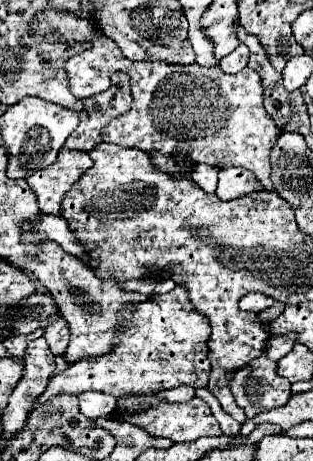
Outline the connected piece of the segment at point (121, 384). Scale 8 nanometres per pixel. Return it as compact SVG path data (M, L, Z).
M177 285L173 291L165 295L151 295L135 307L121 307L117 327L121 327L121 331L115 337L113 351L103 357L71 363L63 373L51 377L45 393L33 407L39 407L51 399L51 395L61 393L81 395L85 391L101 391L121 399L127 395L153 395L179 385L207 387L211 371L207 339L211 325L205 315L195 311L185 287Z

